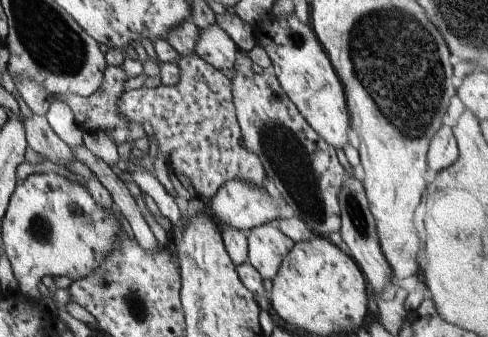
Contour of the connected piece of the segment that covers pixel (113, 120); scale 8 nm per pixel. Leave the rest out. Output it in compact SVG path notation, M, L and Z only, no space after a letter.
M108 66L103 71L101 85L93 95L79 97L79 95L73 95L73 93L63 93L63 95L57 95L55 99L69 105L69 109L73 111L73 116L77 119L77 124L85 133L87 131L95 133L96 130L105 131L108 135L111 135L111 140L118 146L119 143L123 143L129 137L129 133L145 133L143 125L136 124L134 121L125 121L124 118L121 118L121 111L119 111L117 105L124 93L126 81L128 81L128 77L120 66Z

